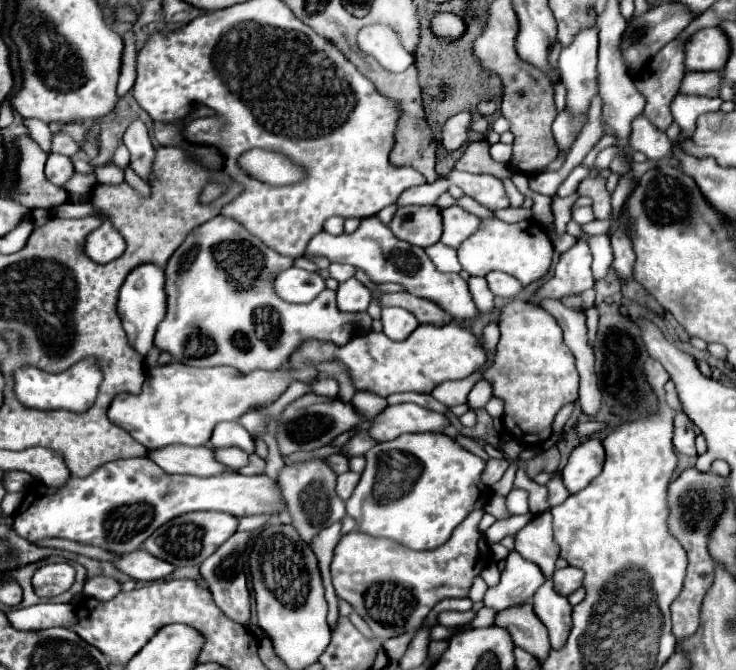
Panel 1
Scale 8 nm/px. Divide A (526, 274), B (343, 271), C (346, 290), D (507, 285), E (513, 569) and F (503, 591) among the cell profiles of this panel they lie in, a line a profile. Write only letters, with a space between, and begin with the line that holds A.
A
B
C
D
E F

